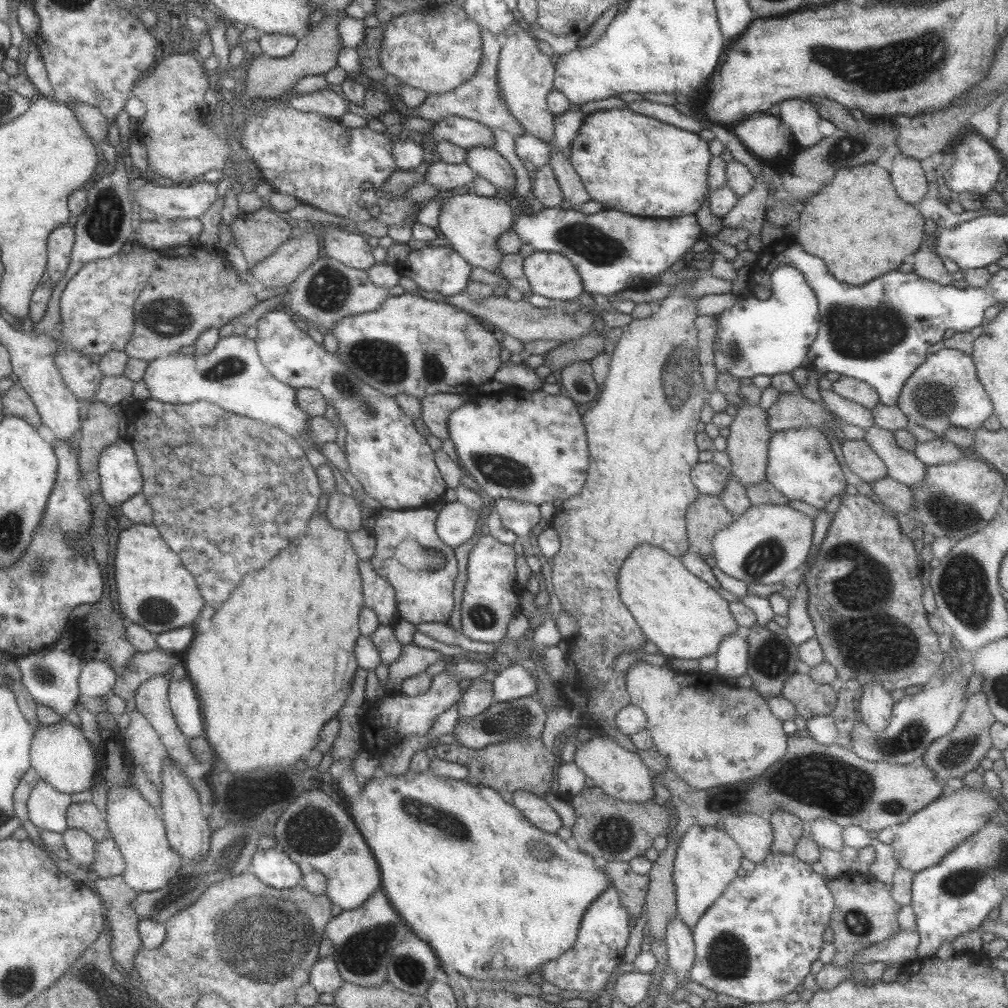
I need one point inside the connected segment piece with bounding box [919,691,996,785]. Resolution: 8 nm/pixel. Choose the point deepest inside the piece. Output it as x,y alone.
952,756

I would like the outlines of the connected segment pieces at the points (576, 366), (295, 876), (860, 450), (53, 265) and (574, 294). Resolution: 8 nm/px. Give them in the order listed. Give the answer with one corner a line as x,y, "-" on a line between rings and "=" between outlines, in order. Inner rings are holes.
572,361
562,367
560,382
564,394
577,403
592,406
599,399
598,384
593,377
593,368
589,361
=
278,848
257,849
250,871
264,884
277,889
289,889
303,881
304,866
294,862
=
844,439
841,447
846,466
863,481
869,483
888,475
884,461
865,439
=
64,223
54,228
49,234
47,246
47,269
49,279
54,286
64,276
70,260
72,248
75,244
75,228
=
536,251
524,260
523,269
532,294
554,300
574,300
584,293
579,272
563,255

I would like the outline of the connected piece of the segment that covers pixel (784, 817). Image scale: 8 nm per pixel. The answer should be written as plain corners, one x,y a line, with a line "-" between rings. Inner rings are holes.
777,810
769,818
773,826
773,843
771,852
774,854
795,854
797,842
803,836
806,823
800,817
789,812

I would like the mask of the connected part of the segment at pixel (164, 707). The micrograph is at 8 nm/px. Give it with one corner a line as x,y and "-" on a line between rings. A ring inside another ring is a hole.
154,675
140,683
135,692
136,709
149,721
169,756
181,766
197,763
190,752
189,740
182,735
169,701
167,675

